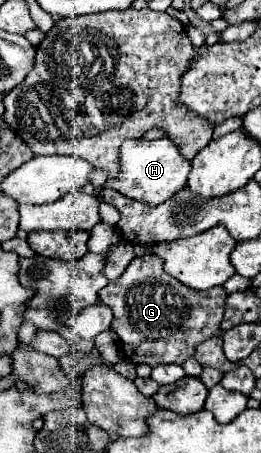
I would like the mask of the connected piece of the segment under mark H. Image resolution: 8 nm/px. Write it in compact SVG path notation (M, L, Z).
M169 139L153 141L125 141L121 147L121 173L115 181L107 181L105 187L119 191L125 197L143 201L147 205L159 205L167 197L175 195L187 185L187 175L191 171L191 161L181 155L179 147Z

